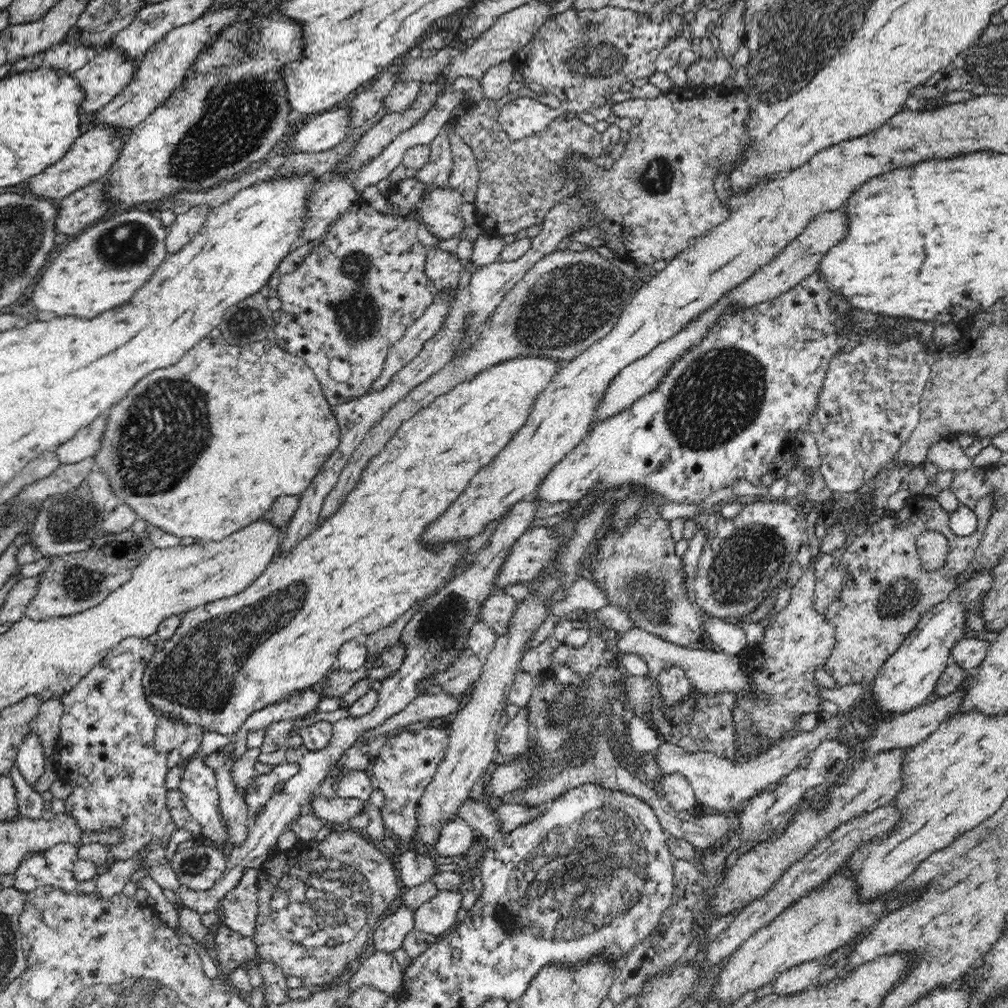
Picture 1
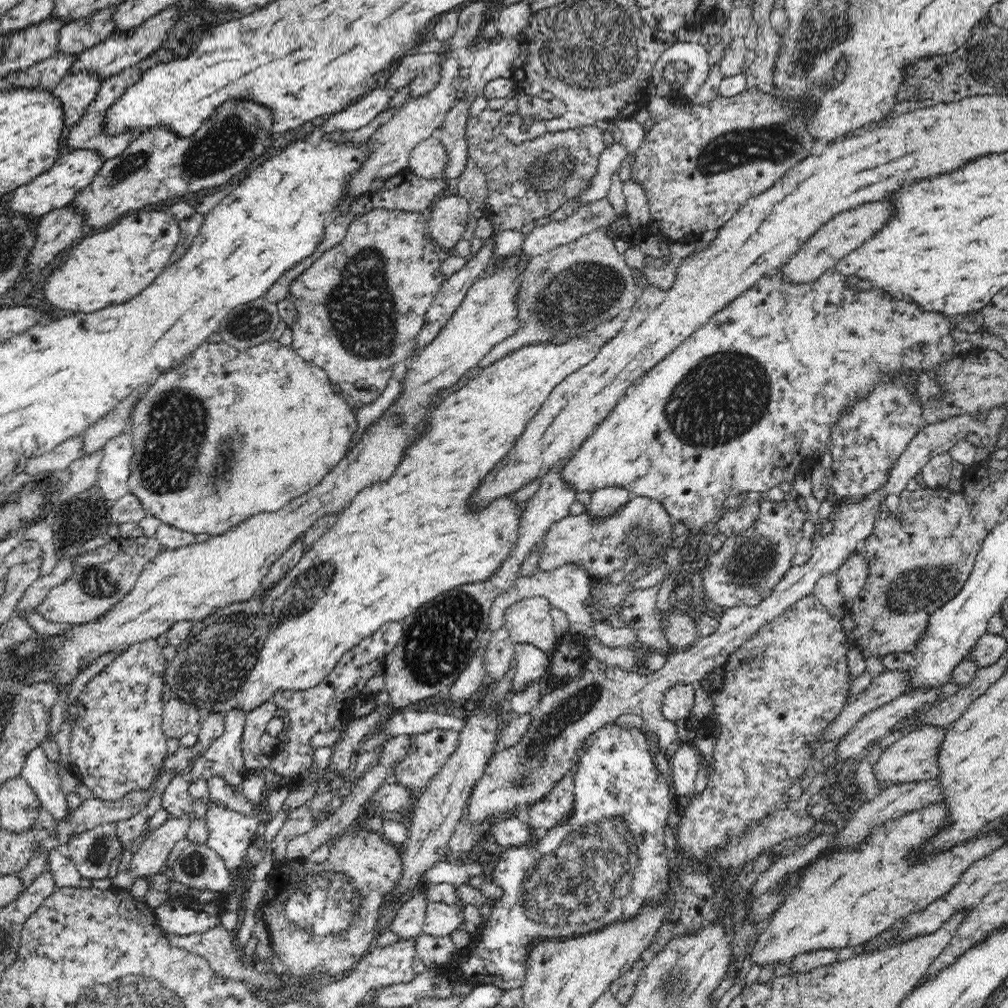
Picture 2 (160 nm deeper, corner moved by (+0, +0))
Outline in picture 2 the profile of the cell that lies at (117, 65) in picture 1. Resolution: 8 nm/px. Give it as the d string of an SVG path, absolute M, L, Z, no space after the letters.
M77 72L73 75L67 74L58 86L53 88L51 92L60 101L66 127L72 127L80 121L80 117L86 111L86 106L96 98L100 86L98 75Z

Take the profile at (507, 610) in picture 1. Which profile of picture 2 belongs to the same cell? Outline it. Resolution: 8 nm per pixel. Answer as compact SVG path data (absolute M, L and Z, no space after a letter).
M546 597L522 600L506 612L506 626L509 638L514 644L536 646L548 653L558 638L550 614L554 607Z

